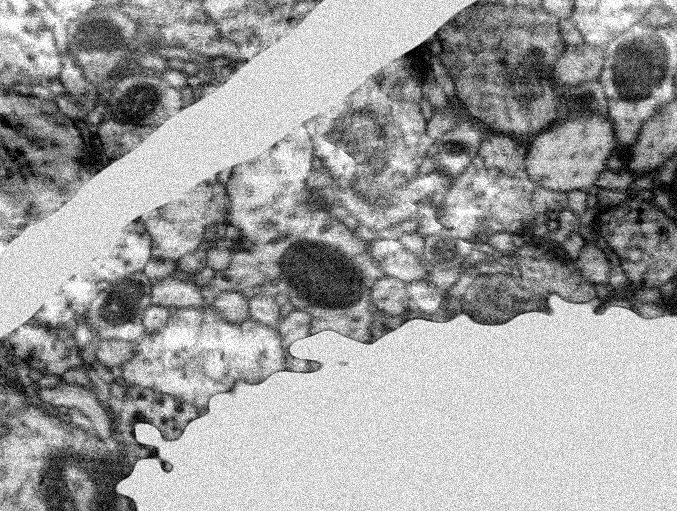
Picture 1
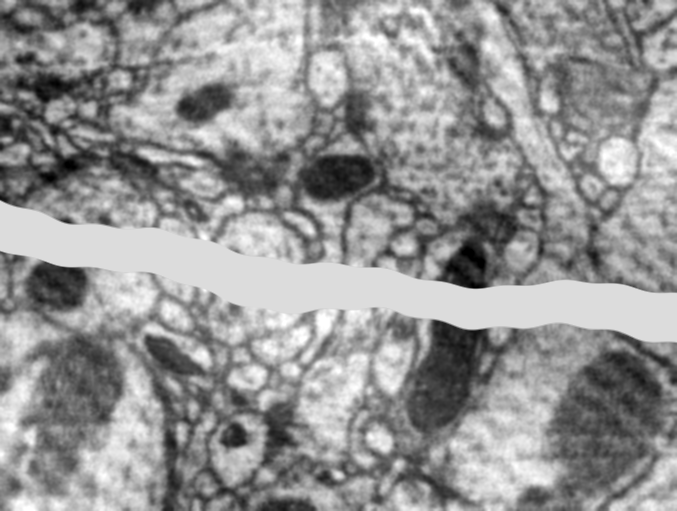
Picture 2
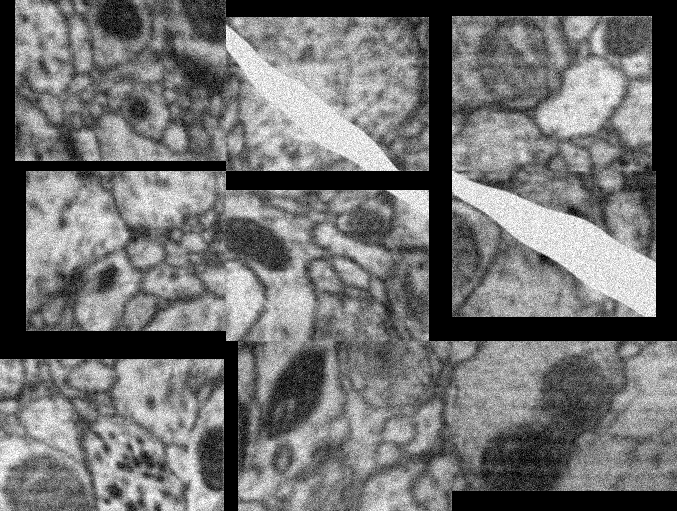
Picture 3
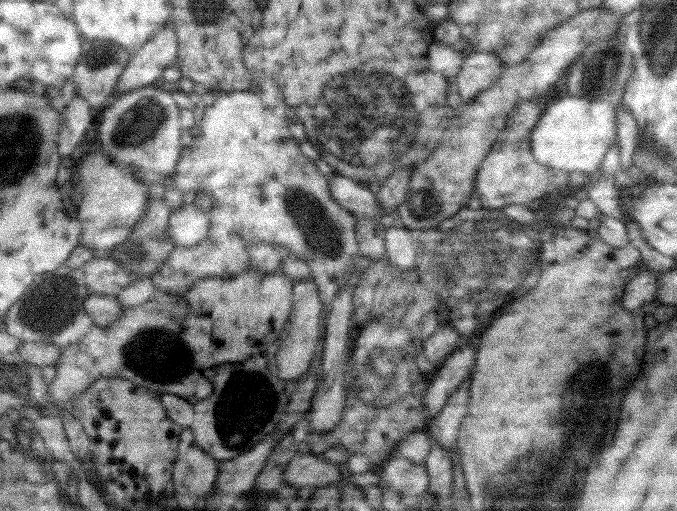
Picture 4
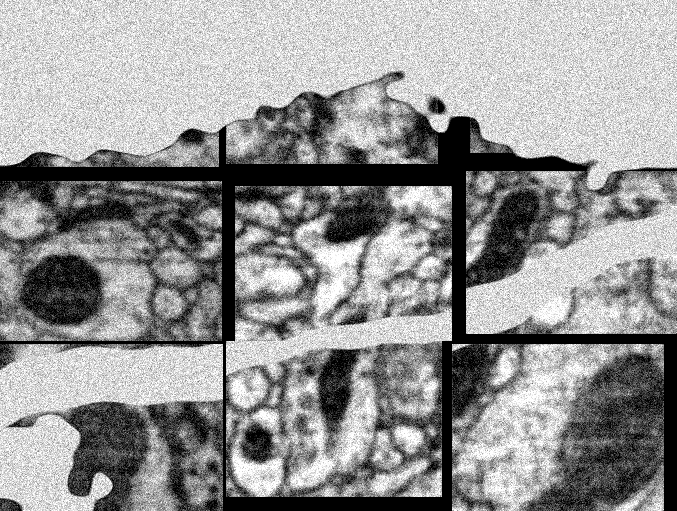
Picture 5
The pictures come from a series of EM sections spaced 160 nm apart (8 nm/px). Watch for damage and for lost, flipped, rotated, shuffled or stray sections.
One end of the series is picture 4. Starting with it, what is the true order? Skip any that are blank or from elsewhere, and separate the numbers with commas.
4, 1, 3, 5, 2

